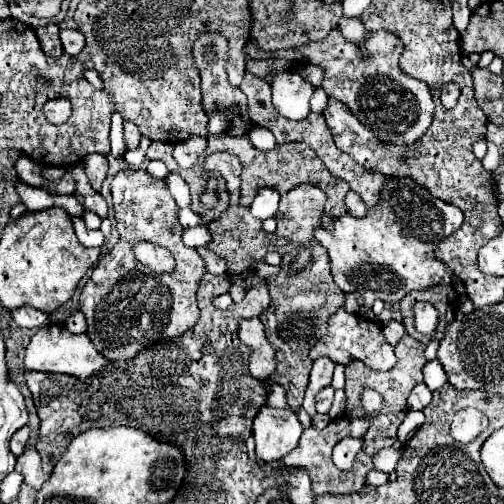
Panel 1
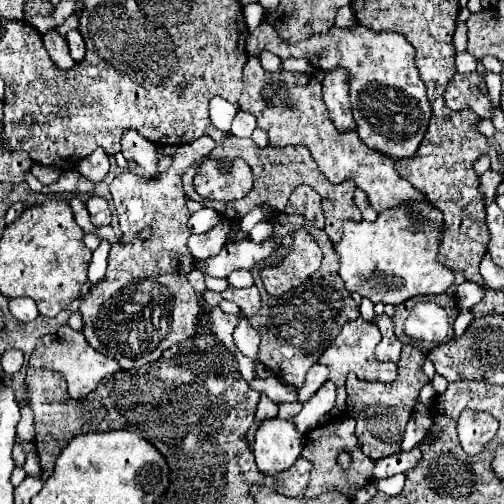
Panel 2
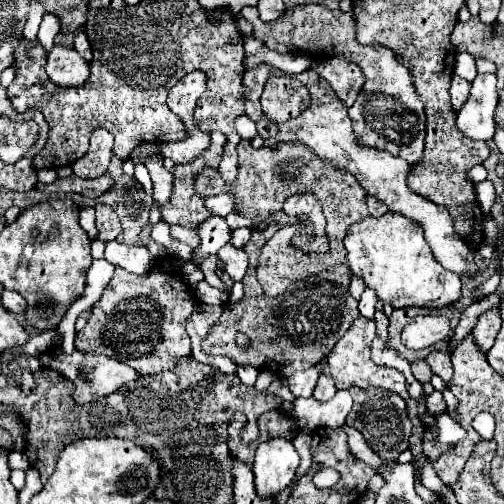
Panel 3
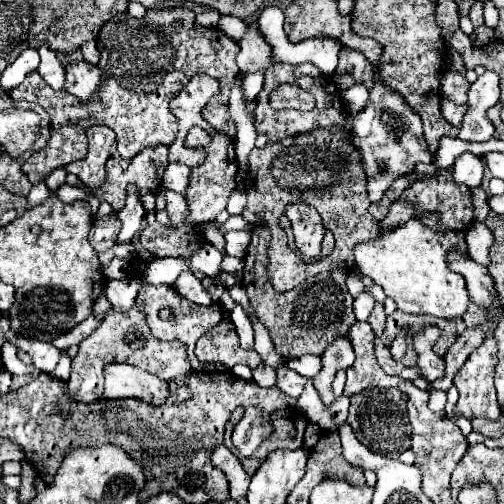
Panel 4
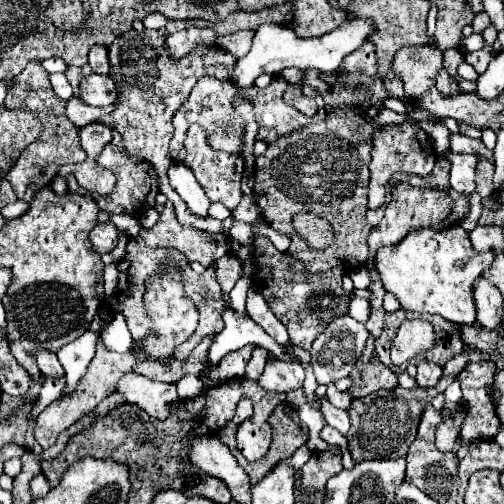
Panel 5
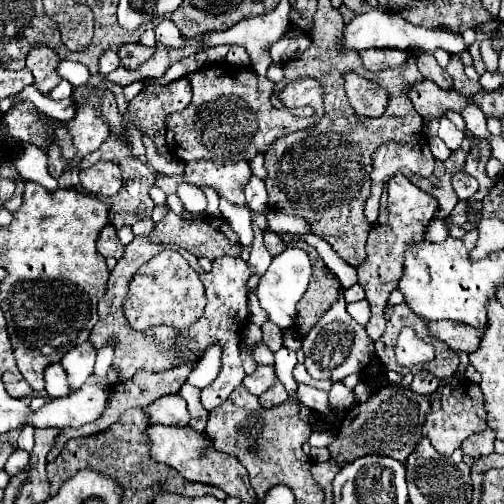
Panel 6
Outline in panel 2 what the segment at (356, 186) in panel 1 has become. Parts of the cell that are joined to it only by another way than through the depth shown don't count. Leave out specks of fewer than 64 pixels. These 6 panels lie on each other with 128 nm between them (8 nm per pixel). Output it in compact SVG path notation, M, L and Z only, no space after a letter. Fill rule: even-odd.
M250 56L244 66L244 92L242 98L246 98L246 110L250 108L252 114L258 118L258 128L268 134L270 146L290 146L290 144L304 144L312 156L318 162L320 172L330 182L342 182L344 178L352 178L360 190L366 192L372 208L376 212L396 208L400 204L410 204L412 200L424 202L426 198L422 192L418 192L408 180L400 178L396 172L396 166L390 156L384 156L376 150L370 150L356 132L340 132L330 116L328 108L324 108L322 100L322 82L314 74L282 72L264 72L260 66L260 60L256 56ZM267 83L281 86L279 94L274 96L270 103L266 103L260 96L262 86ZM287 89L289 92L287 94ZM264 114L278 114L276 118L266 118Z

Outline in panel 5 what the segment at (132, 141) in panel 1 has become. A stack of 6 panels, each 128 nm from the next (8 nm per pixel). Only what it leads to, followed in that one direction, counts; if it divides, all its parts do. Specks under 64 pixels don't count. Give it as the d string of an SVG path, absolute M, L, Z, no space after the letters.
M170 200L164 204L158 222L148 230L142 228L140 236L152 248L156 246L178 248L182 254L186 254L190 262L200 262L204 266L214 264L218 256L228 254L230 249L226 234L210 234L210 232L196 230L192 226L182 226L176 220L174 206Z

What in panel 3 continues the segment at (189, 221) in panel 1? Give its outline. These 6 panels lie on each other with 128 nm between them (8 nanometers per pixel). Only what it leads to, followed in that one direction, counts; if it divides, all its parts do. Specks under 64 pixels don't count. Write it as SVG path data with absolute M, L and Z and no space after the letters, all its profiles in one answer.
M212 216L200 224L198 236L202 236L198 248L192 252L194 264L202 264L208 256L214 256L228 240L230 240L230 228L224 218Z

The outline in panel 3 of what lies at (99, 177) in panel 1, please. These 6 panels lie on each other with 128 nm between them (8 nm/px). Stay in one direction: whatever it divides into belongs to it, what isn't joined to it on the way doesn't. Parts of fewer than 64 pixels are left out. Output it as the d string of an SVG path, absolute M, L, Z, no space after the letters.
M98 128L90 136L88 152L72 164L72 170L78 178L98 178L108 170L112 158L114 136L106 128Z

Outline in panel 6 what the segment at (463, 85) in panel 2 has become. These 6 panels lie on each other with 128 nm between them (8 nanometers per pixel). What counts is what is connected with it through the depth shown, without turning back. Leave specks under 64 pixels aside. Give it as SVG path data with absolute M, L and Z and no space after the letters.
M418 54L416 56L416 62L418 62L418 70L422 72L424 78L436 82L440 88L448 90L450 84L452 84L452 78L448 76L448 72L444 68L438 66L434 54Z

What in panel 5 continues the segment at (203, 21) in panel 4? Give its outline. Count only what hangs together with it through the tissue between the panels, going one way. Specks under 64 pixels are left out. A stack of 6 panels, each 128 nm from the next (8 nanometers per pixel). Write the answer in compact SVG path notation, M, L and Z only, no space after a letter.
M188 28L182 32L170 34L166 40L168 52L174 58L186 56L186 52L192 52L192 48L200 44L208 44L208 46L216 44L216 32L212 32L212 28Z

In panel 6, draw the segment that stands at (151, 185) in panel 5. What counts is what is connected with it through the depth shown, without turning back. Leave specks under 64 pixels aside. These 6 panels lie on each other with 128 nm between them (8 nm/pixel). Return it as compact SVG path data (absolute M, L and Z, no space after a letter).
M110 136L108 140L102 142L102 146L100 146L96 152L92 152L92 154L86 156L84 160L80 160L80 162L76 164L76 168L68 168L68 170L90 168L92 164L96 164L96 162L100 162L100 160L110 160L110 162L118 164L120 170L122 170L122 176L124 176L122 190L120 190L120 194L116 196L118 200L112 200L112 202L110 202L110 204L112 204L110 224L112 224L114 228L122 228L122 226L132 226L132 224L138 222L138 220L150 218L152 208L154 208L154 202L150 200L148 190L154 186L154 180L156 180L156 174L152 172L152 168L150 168L146 162L140 162L140 160L130 152L130 148L126 148L126 146L124 146L116 136Z

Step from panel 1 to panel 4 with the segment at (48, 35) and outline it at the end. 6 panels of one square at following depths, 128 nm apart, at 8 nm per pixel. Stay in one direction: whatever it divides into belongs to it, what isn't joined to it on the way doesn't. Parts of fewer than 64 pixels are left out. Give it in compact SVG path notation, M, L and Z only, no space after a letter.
M76 62L66 68L66 92L76 96L80 102L88 102L102 82L102 72L98 66L88 62Z

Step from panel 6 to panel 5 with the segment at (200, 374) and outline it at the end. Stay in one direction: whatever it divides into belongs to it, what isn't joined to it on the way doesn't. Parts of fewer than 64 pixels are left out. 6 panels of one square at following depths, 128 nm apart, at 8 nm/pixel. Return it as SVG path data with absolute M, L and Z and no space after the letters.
M226 310L224 312L224 322L226 322L224 330L214 336L214 340L208 348L206 366L204 366L202 374L208 374L212 368L216 368L226 354L230 354L234 350L240 350L246 344L254 344L254 342L258 342L262 348L272 352L276 360L294 362L292 350L288 350L286 346L276 344L276 340L272 336L268 336L248 314L238 314L234 310Z

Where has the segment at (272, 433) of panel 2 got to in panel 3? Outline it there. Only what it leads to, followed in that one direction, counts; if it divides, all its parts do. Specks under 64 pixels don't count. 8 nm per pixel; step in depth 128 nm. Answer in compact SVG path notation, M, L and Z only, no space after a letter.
M272 438L258 446L252 464L256 494L260 498L276 498L288 488L300 466L300 456L292 442L284 438Z

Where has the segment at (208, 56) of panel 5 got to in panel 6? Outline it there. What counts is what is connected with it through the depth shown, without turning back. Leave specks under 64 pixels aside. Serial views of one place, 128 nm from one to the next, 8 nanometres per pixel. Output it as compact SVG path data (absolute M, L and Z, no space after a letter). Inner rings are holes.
M126 44L118 50L118 56L124 68L136 68L144 60L148 60L152 54L154 54L154 48L148 48L142 44ZM180 78L166 86L152 84L132 98L128 114L134 118L140 132L148 134L156 142L160 154L166 154L164 120L170 112L184 110L190 104L190 98L192 98L192 90L188 78Z

